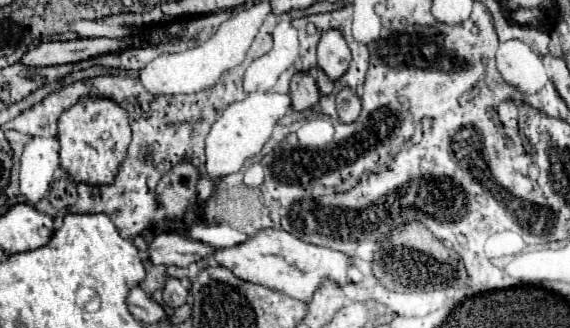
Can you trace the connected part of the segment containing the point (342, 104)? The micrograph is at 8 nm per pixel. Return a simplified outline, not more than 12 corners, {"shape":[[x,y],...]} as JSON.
{"shape":[[349,87],[337,95],[337,113],[343,123],[355,121],[361,101]]}

